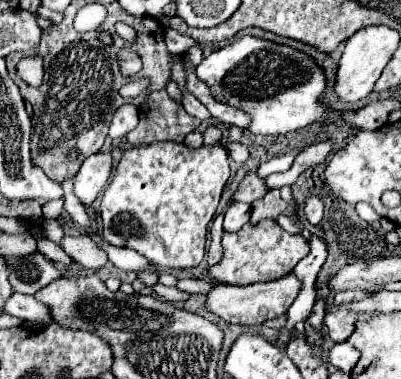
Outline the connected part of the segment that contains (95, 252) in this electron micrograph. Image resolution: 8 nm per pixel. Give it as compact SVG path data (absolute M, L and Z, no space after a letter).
M85 233L81 237L65 235L65 239L61 241L61 247L69 257L77 259L85 269L97 271L107 263L105 251L91 237L87 237Z

